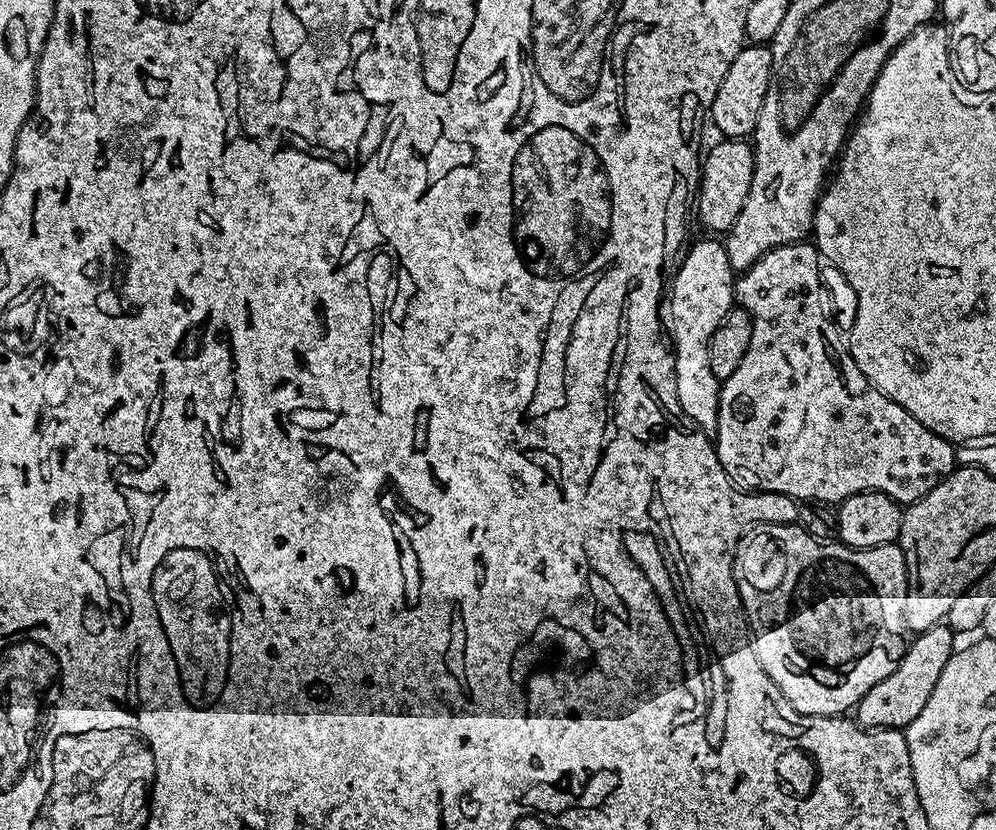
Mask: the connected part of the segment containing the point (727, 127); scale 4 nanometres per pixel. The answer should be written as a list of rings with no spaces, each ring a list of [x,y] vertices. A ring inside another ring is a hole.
[[[749,43],[741,48],[738,58],[726,68],[726,78],[714,94],[710,113],[710,124],[713,124],[724,138],[748,138],[756,131],[758,114],[762,114],[762,102],[770,86],[772,73],[772,50],[763,44]]]

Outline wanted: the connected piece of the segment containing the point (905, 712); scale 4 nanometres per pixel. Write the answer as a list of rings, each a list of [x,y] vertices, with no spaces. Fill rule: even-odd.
[[[947,623],[936,624],[930,630],[919,633],[916,640],[907,645],[904,657],[899,666],[878,686],[870,686],[868,693],[859,700],[854,709],[854,719],[864,730],[904,730],[918,714],[922,714],[922,706],[930,699],[930,693],[942,675],[942,669],[954,651],[954,633],[948,629]]]

